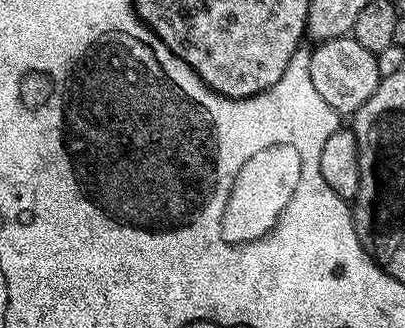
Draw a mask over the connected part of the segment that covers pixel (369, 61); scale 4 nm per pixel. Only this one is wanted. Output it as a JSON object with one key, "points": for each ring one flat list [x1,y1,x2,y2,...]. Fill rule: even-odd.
{"points":[[351,35,332,38,329,41,320,42,317,50,307,58,307,64,311,71,311,83,315,83,315,91,327,99,327,103,338,115,352,115,356,113,367,99,377,90,382,76,379,71,377,54,367,51]]}

